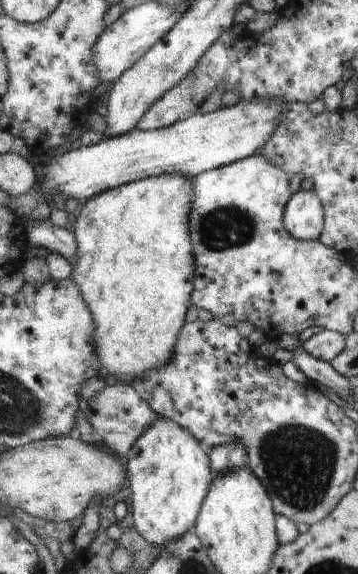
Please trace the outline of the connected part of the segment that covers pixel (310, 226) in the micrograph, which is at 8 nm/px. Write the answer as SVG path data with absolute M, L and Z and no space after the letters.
M312 189L310 191L298 191L292 197L292 203L287 204L284 215L284 227L287 233L296 240L319 240L326 225L326 213L319 197Z

